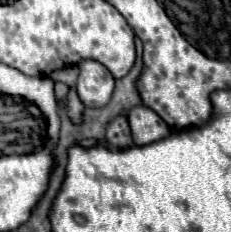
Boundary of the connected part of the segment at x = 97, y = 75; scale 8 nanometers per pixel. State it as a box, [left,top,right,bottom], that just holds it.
[77,60,115,108]

